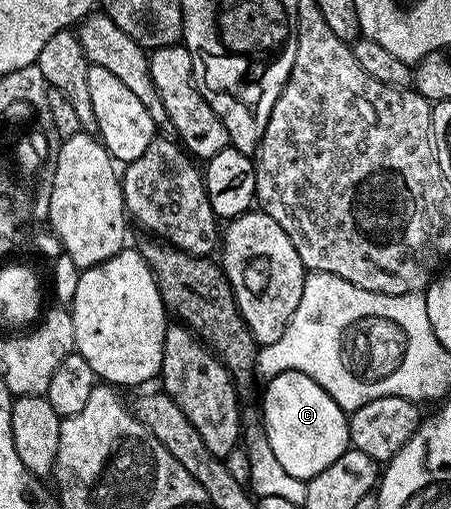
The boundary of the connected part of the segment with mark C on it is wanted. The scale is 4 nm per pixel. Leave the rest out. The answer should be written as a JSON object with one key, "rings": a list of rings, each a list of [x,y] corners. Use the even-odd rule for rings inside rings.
{"rings":[[[286,371],[271,378],[264,389],[264,407],[262,406],[262,424],[270,448],[274,451],[275,458],[282,463],[282,468],[294,479],[309,481],[314,475],[326,471],[338,455],[342,455],[350,448],[348,439],[349,414],[310,375],[302,375],[298,371]]]}

